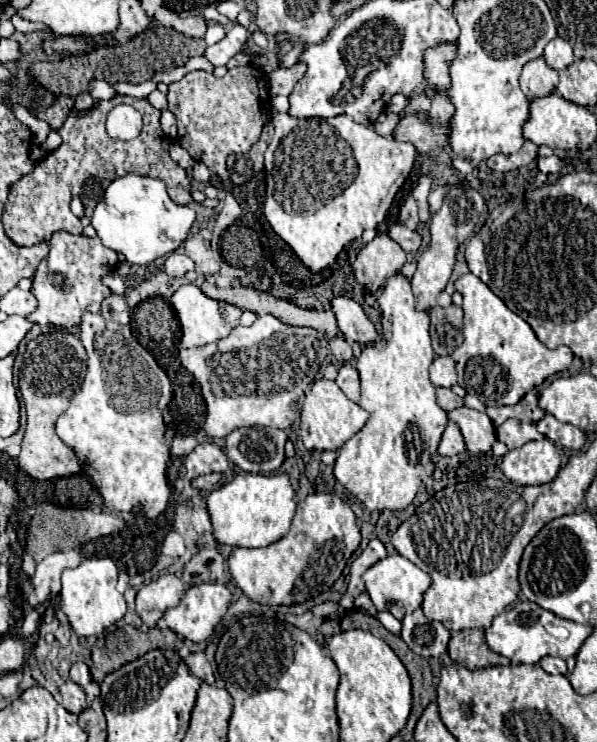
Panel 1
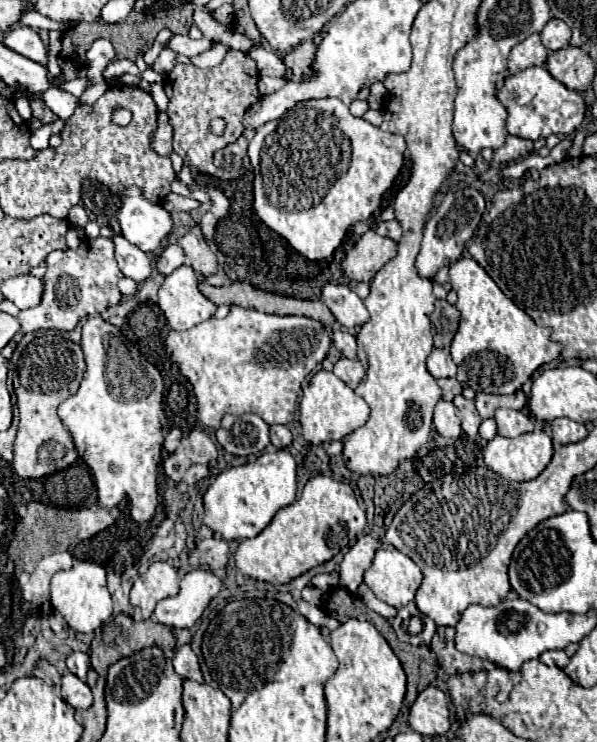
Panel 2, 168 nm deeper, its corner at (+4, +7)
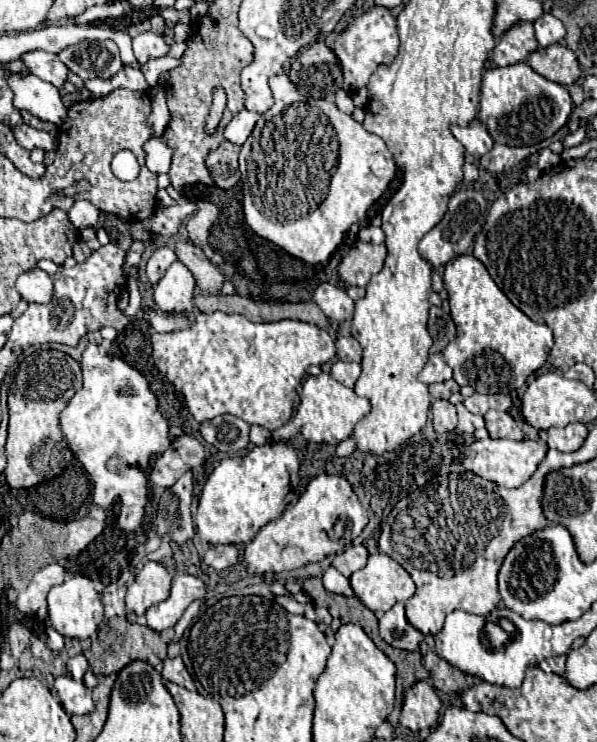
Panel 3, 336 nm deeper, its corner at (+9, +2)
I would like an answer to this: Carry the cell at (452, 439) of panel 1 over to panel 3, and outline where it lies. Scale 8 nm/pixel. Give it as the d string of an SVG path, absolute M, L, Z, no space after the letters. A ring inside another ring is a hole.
M433 400L431 420L433 420L433 428L437 434L453 432L457 426L457 410L449 400Z

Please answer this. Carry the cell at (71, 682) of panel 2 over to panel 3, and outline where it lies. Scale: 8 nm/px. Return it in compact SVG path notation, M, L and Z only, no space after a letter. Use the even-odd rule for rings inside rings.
M61 676L55 680L55 690L61 700L61 706L69 716L73 714L89 714L95 704L91 700L91 692L85 688L85 684L75 682L69 676Z

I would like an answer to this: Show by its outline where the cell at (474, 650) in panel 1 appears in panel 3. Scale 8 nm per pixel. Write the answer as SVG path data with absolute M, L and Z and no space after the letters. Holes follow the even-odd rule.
M431 634L425 636L425 640L421 642L421 654L423 654L425 668L431 672L433 686L439 688L441 692L455 694L455 692L475 684L475 676L457 670L455 666L451 666L449 662L445 662L443 658L437 656L437 652L435 652L435 638Z

